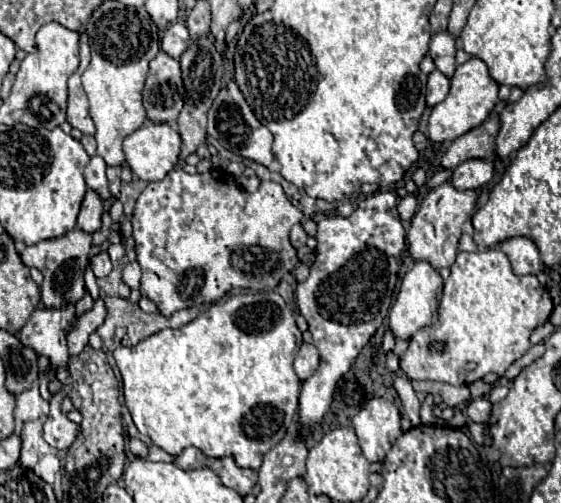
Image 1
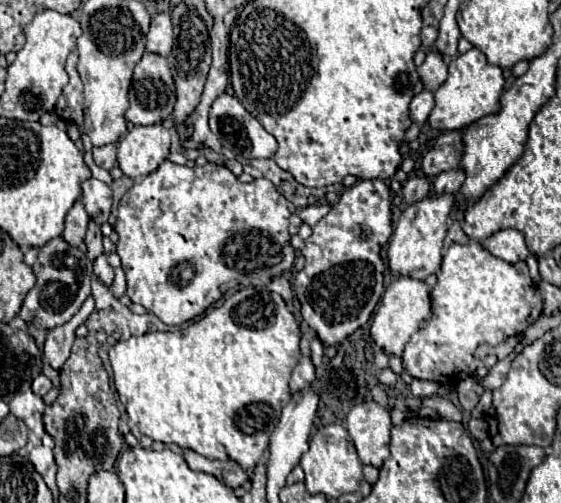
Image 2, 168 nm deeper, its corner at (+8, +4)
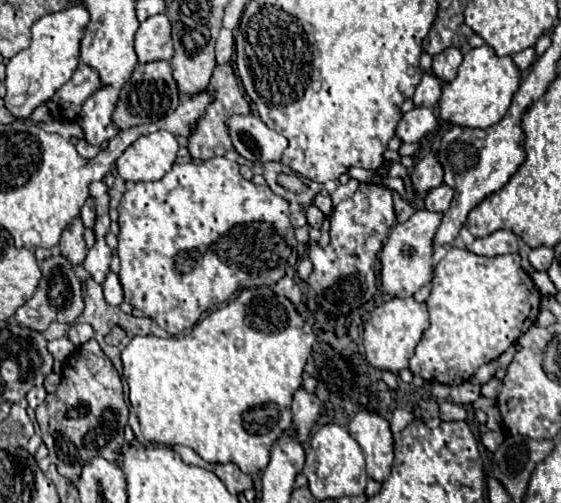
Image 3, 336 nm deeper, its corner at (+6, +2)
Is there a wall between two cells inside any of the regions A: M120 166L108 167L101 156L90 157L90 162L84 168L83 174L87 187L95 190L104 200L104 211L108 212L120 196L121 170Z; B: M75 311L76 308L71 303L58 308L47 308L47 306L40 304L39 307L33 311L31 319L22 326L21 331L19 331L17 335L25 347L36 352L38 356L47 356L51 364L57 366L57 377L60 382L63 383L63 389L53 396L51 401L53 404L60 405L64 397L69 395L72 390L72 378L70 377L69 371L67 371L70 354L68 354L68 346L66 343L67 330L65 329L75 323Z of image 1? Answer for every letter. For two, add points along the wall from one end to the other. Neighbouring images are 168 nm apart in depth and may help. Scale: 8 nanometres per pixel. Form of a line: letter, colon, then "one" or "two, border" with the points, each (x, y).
A: two, border (108, 167), (105, 170), (105, 175), (109, 196), (105, 202)
B: one

